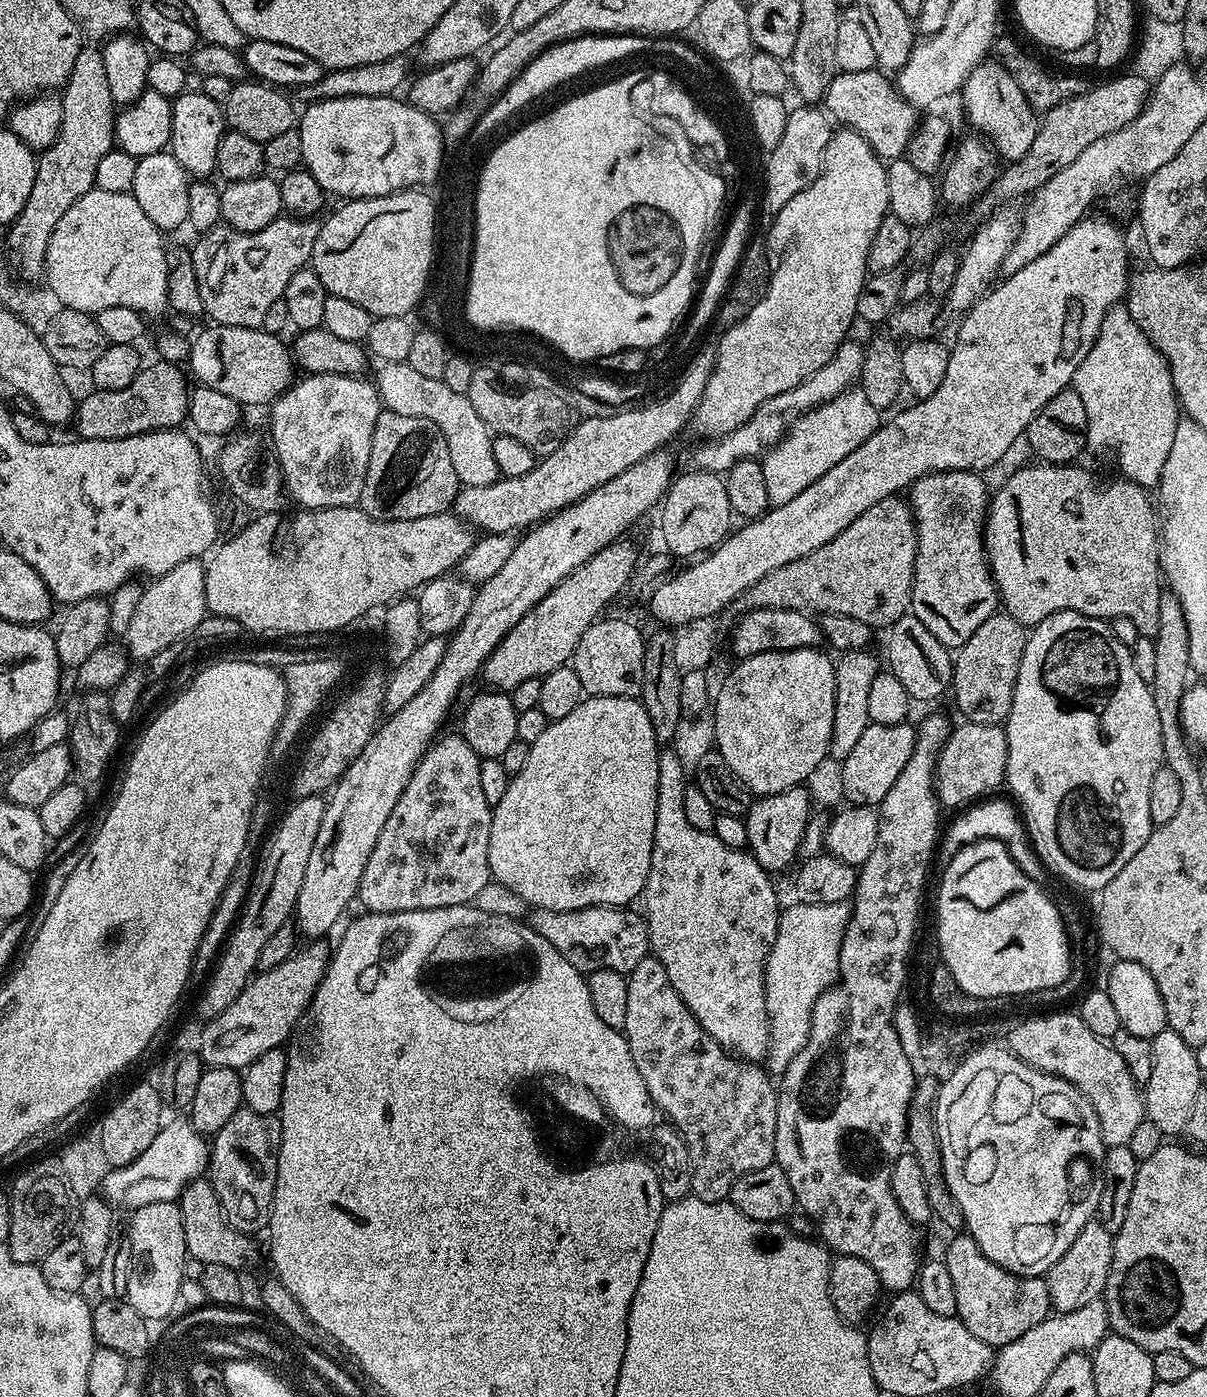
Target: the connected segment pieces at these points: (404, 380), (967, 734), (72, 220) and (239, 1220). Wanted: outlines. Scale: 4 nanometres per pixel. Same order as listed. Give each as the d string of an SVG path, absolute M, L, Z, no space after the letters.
M381 363L374 375L376 391L380 394L380 403L394 414L407 414L410 418L426 418L442 434L446 450L450 450L450 463L454 465L454 474L458 474L461 485L466 488L490 486L501 479L498 462L494 462L492 449L493 433L478 418L478 410L470 406L467 395L458 390L450 390L444 379L426 378L418 374L414 366Z
M960 722L960 725L953 727L948 733L948 740L944 743L943 750L940 751L940 757L936 760L936 796L940 799L941 805L945 809L956 808L952 810L960 810L965 806L971 805L973 802L979 801L981 798L988 798L993 795L992 792L996 787L1005 783L1004 775L1006 774L1006 754L1008 753L1008 743L1006 742L1006 734L1003 727L998 724L970 724L967 722Z
M91 188L54 226L50 242L46 246L43 283L58 294L63 307L79 312L95 314L110 306L130 306L130 310L147 313L148 304L167 305L166 282L170 256L164 253L164 240L160 228L146 218L142 206L132 197L131 192L111 192L101 188Z
M243 1106L211 1137L206 1176L212 1181L224 1215L240 1232L257 1234L267 1229L276 1193L281 1138L280 1121L275 1115L258 1114Z

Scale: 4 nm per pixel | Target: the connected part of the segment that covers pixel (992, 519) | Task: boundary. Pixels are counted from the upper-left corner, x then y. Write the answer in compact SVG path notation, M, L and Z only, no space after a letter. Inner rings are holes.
M1032 462L1029 468L1020 468L1013 476L1004 480L1000 489L990 496L988 515L984 517L984 551L988 554L988 567L992 570L992 580L1002 601L1003 611L1025 626L1041 624L1047 616L1055 612L1077 612L1083 616L1094 616L1097 620L1111 622L1118 618L1130 618L1142 636L1153 638L1158 634L1158 606L1162 595L1162 569L1160 567L1160 542L1158 539L1158 516L1154 504L1148 501L1149 493L1140 485L1123 478L1116 478L1109 484L1096 484L1088 472L1072 464L1045 464ZM1004 500L1016 500L1016 516L1004 516Z

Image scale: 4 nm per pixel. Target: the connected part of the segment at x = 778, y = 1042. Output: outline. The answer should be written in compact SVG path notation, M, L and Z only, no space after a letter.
M792 902L780 913L776 941L764 962L764 993L772 1039L766 1068L773 1077L783 1076L794 1054L806 1046L814 1002L840 979L840 951L849 915L847 903L834 902L826 902L826 906Z

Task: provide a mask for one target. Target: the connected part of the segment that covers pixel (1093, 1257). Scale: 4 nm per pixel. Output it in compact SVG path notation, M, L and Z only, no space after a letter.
M1092 1219L1089 1224L1082 1226L1078 1238L1054 1262L1054 1266L1046 1273L1048 1281L1048 1302L1056 1312L1069 1312L1086 1306L1086 1302L1094 1302L1104 1295L1106 1278L1110 1274L1110 1258L1112 1257L1113 1232L1106 1230L1099 1219Z

